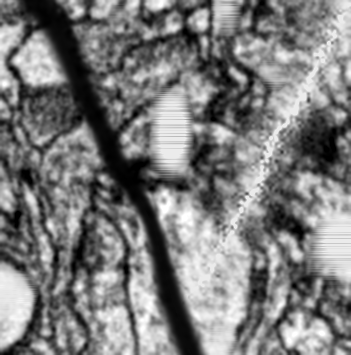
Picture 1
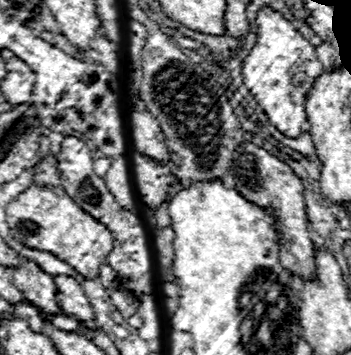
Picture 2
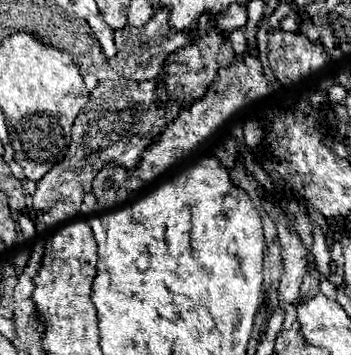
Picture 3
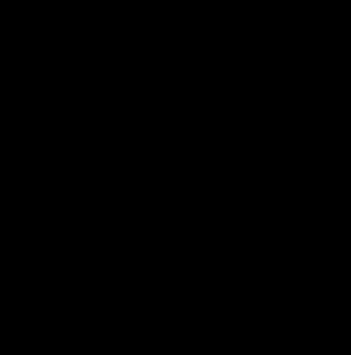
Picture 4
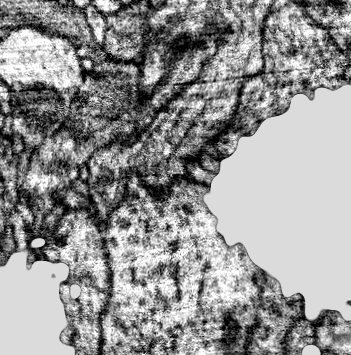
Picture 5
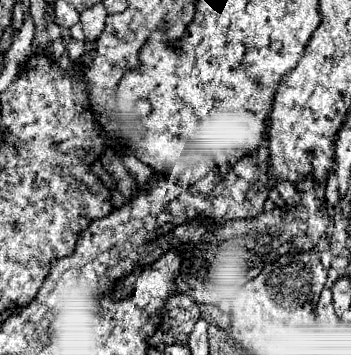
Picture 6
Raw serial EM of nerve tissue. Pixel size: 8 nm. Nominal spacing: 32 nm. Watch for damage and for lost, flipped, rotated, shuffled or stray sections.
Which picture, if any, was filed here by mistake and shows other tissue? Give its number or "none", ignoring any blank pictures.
2

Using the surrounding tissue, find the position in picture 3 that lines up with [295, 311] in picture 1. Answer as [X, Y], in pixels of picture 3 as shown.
[310, 295]

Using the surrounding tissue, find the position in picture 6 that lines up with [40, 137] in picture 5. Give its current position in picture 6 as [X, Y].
[302, 256]

